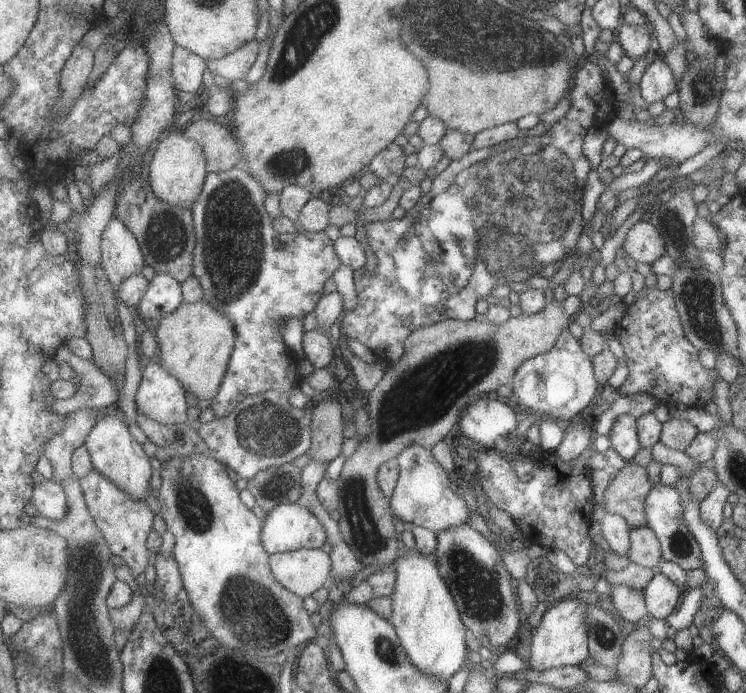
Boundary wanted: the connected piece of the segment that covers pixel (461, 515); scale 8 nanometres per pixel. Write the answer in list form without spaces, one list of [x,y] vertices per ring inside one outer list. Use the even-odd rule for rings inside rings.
[[[415,444],[405,447],[397,457],[400,465],[400,480],[390,499],[391,511],[403,523],[410,522],[413,526],[424,527],[435,533],[457,528],[469,522],[469,506],[463,500],[460,491],[447,478],[445,468],[435,459],[431,449]]]

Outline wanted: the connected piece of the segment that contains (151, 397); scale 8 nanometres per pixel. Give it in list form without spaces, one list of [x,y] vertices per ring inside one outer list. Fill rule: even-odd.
[[[153,360],[142,370],[142,381],[136,394],[139,412],[160,424],[188,423],[187,410],[193,402],[179,378],[163,368],[159,360]]]

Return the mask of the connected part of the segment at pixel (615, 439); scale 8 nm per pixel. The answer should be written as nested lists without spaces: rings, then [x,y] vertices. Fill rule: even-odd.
[[[614,413],[613,424],[607,432],[611,443],[610,448],[615,450],[625,463],[630,463],[631,458],[639,452],[641,444],[637,440],[636,420],[627,414]]]

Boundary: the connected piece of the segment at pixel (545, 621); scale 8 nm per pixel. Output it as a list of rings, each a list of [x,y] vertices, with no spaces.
[[[575,592],[563,600],[550,604],[543,612],[540,623],[531,629],[529,667],[546,670],[559,666],[576,666],[589,656],[587,628],[585,627],[585,608],[587,604],[575,596]]]

